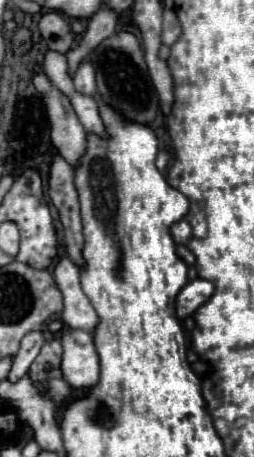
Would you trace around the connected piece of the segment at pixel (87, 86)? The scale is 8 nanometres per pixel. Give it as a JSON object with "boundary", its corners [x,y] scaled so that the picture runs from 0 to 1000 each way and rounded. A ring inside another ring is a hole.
{"boundary":[[[327,133],[311,142],[311,151],[295,155],[295,168],[287,168],[287,186],[311,204],[327,208],[374,208],[382,204],[382,186],[374,186],[374,151],[350,133]]]}

